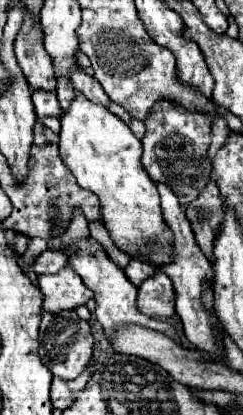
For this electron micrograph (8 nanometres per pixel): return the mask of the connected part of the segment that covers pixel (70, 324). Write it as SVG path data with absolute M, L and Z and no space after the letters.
M65 309L59 313L41 313L41 327L39 327L39 357L51 369L55 377L61 379L75 379L83 367L89 363L93 355L93 335L89 323L79 319L73 309Z

